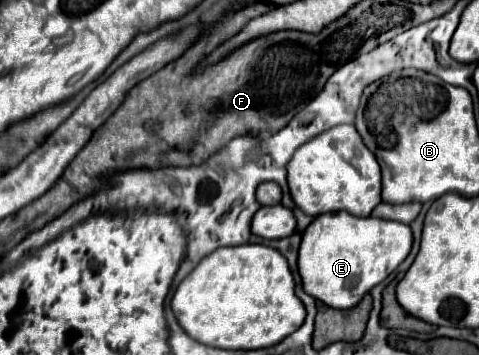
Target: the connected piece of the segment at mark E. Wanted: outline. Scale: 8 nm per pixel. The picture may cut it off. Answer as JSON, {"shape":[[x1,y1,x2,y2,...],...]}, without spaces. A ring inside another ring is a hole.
{"shape":[[349,212,321,214,301,234,297,266,303,288,331,308,353,308,407,258,411,244,411,228,403,222,387,222,373,216,357,218]]}

